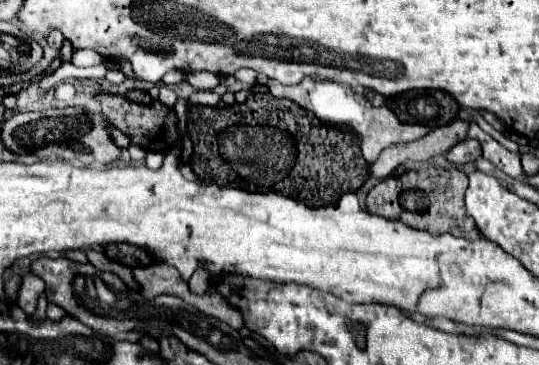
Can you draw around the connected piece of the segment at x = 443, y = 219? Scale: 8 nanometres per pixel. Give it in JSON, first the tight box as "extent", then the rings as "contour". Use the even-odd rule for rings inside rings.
{"extent":[367,168,475,240],"contour":[[[427,168],[421,172],[405,172],[405,176],[391,176],[377,184],[367,194],[367,210],[385,218],[399,218],[411,228],[425,230],[431,236],[441,236],[445,232],[453,236],[463,236],[475,240],[475,222],[465,210],[463,194],[467,190],[467,174],[459,170],[443,170],[443,168]]]}

